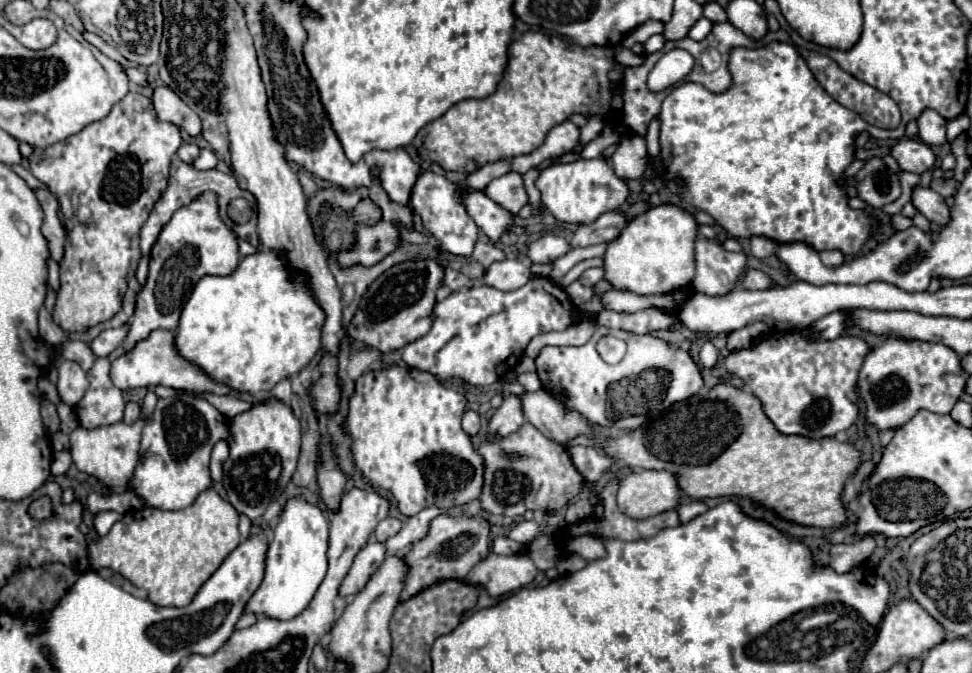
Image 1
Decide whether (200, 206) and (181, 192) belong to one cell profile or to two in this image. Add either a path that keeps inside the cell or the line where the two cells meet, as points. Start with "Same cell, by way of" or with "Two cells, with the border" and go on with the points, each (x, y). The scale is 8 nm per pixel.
Two cells, with the border (171, 219), (178, 208), (189, 204), (202, 192), (212, 191), (218, 195), (219, 213), (224, 221)

